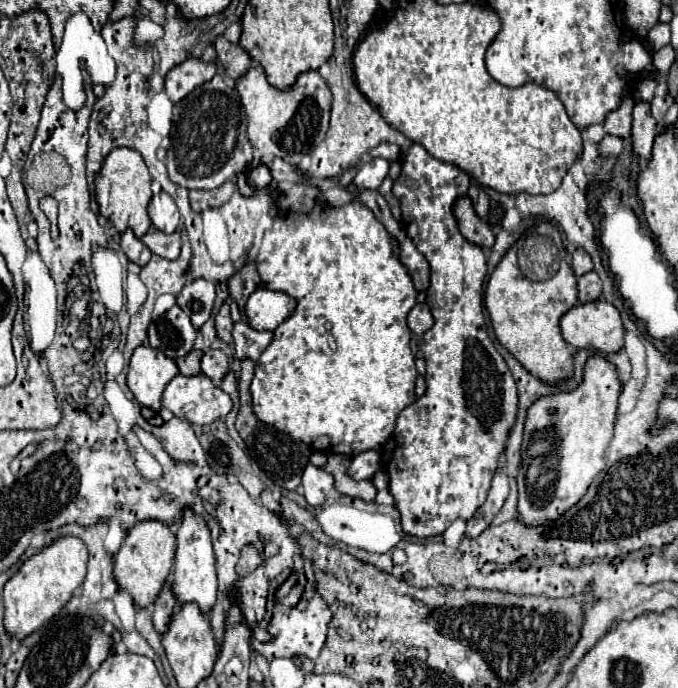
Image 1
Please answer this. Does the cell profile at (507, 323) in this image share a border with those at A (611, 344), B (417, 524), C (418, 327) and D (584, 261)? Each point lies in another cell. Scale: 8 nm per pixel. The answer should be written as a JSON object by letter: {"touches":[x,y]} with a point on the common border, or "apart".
{"A":{"touches":[560,329]},"B":{"touches":[482,302]},"C":"apart","D":{"touches":[571,267]}}

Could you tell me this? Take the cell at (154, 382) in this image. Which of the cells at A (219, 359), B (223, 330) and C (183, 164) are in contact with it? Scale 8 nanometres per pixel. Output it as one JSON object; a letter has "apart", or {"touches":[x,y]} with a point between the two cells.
{"A":"apart","B":"apart","C":"apart"}

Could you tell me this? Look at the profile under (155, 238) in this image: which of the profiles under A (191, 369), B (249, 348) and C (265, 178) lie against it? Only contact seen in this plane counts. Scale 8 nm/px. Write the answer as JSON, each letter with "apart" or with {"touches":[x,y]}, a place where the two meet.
{"A":"apart","B":"apart","C":"apart"}

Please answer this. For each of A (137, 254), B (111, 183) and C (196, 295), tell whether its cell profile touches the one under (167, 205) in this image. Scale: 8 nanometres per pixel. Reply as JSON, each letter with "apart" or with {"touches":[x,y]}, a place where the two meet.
{"A":"apart","B":{"touches":[147,213]},"C":"apart"}

